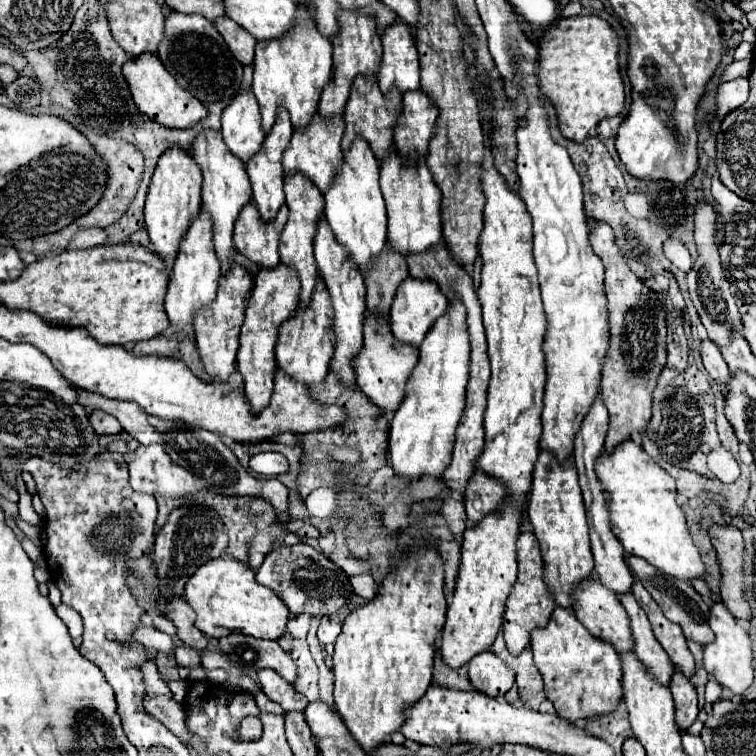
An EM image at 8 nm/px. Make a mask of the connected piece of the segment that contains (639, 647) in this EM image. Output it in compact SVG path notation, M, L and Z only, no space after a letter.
M631 592L619 594L619 602L623 604L623 608L627 610L627 616L631 620L631 636L633 636L633 644L635 644L633 650L635 650L637 658L649 668L649 672L653 672L653 676L657 676L657 680L661 680L661 684L669 686L669 680L673 674L673 664L671 664L667 652L661 648L661 644L657 644L643 608L637 604L637 600L633 598Z

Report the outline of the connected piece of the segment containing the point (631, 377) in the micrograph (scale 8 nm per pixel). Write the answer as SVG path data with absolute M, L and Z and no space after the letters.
M589 218L589 240L597 256L605 264L605 296L609 316L609 350L603 360L601 396L609 410L609 434L605 452L613 452L617 444L633 440L641 444L641 432L651 420L651 394L657 378L667 364L667 322L659 294L651 290L627 264L621 254L613 228L605 222Z

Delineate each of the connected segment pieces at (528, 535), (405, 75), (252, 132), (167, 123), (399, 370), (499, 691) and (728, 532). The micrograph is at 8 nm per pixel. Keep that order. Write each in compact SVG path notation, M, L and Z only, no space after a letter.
M521 532L517 540L517 562L519 562L519 576L517 584L513 586L511 594L507 596L505 602L505 614L503 614L503 636L507 650L517 656L527 644L529 644L529 632L533 626L545 626L555 604L555 598L549 592L549 586L543 580L543 560L541 560L541 550L539 542L533 532Z
M401 20L387 28L381 36L383 40L383 60L377 82L383 94L397 88L401 94L409 90L419 90L419 52L415 48L413 34L409 26Z
M241 92L233 98L233 102L223 110L223 140L231 154L247 164L259 150L265 140L261 132L261 114L257 108L257 100L253 100L253 92Z
M141 56L141 60L129 60L129 64L125 64L123 72L125 72L125 80L131 88L131 94L133 94L137 108L147 118L163 124L165 128L187 130L187 128L195 126L197 122L201 122L209 114L207 108L191 92L185 92L173 80L173 76L165 70L165 66L159 62L157 56Z
M367 316L363 328L363 348L361 356L357 356L357 386L375 406L385 412L395 412L405 398L405 386L413 368L417 366L419 352L397 344L393 340L393 334L389 334L387 320L373 320L371 316Z
M485 650L471 658L469 678L479 692L493 698L503 696L515 684L513 670L491 650Z
M711 526L709 536L717 550L717 558L721 564L723 604L735 618L751 620L753 612L745 596L745 572L743 572L745 542L743 542L743 536L735 526Z

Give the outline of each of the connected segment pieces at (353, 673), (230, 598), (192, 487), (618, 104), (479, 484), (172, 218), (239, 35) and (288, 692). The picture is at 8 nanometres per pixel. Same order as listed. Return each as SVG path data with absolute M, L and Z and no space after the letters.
M413 550L411 556L399 562L383 580L377 598L353 610L343 630L335 640L333 672L335 672L335 710L363 752L373 754L405 724L405 710L427 692L433 676L435 636L445 624L447 602L443 594L443 562L435 550Z
M213 558L209 564L201 564L197 572L185 584L185 600L195 612L195 626L213 638L241 632L255 638L277 640L285 632L289 610L281 604L279 596L269 588L257 584L255 572L235 558Z
M153 444L153 446L139 446L137 450L131 450L125 454L125 462L129 466L129 484L135 492L141 494L151 494L151 496L187 496L187 494L195 494L199 492L195 478L191 472L187 472L185 468L177 468L177 464L173 464L169 460L169 454L165 452L165 448L161 448L161 444Z
M589 14L563 18L557 26L547 28L539 44L539 82L543 94L553 102L559 118L559 128L569 140L585 140L589 132L603 120L621 114L625 104L623 80L619 72L619 38L607 20Z
M475 472L465 488L465 510L467 510L467 528L475 526L485 514L495 510L505 500L505 488L499 480Z
M169 148L165 156L161 156L155 174L149 184L147 200L145 200L145 228L149 232L149 240L153 244L155 254L161 256L165 264L165 272L171 276L181 238L189 230L191 222L201 212L201 170L193 164L189 152L181 152L181 148Z
M223 16L221 20L215 20L215 28L221 32L221 36L225 38L229 50L233 52L233 56L243 64L249 66L253 64L255 58L255 44L257 40L239 24L235 24L231 18Z
M263 668L259 670L259 684L261 690L265 692L265 696L277 704L281 704L281 708L285 712L289 710L305 710L305 704L309 704L309 700L295 692L295 688L291 684L287 684L287 680L283 680L277 672L273 672L271 668Z

